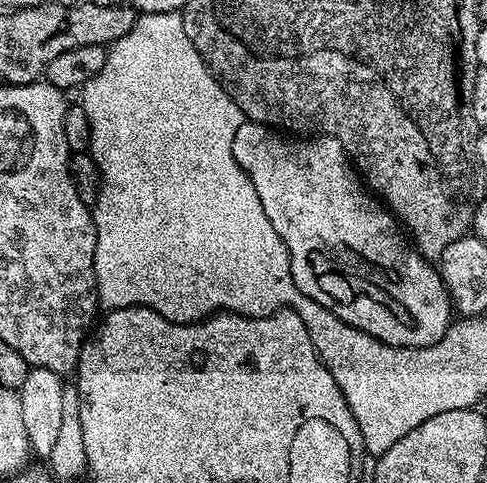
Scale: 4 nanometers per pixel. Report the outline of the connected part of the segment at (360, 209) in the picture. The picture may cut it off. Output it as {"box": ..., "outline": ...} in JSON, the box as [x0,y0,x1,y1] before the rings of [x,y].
{"box":[232,119,452,349],"outline":[[[246,119],[243,120],[240,127],[236,127],[236,135],[232,138],[232,155],[236,159],[236,163],[240,163],[240,167],[248,175],[248,179],[252,179],[252,187],[256,187],[256,195],[260,195],[260,204],[264,206],[264,215],[268,215],[268,223],[272,223],[272,227],[276,227],[276,235],[280,235],[280,239],[288,247],[294,282],[301,293],[308,295],[308,299],[320,303],[320,307],[328,307],[328,311],[332,311],[344,323],[372,335],[386,345],[394,345],[398,349],[423,349],[425,345],[436,344],[447,333],[452,324],[452,316],[450,317],[452,302],[446,284],[442,282],[441,272],[435,266],[433,269],[430,266],[433,264],[414,248],[413,244],[404,236],[394,214],[363,184],[355,166],[347,157],[344,147],[338,140],[325,135],[310,135],[305,139],[299,139],[294,135],[283,135],[271,126],[262,125],[259,121]]]}

